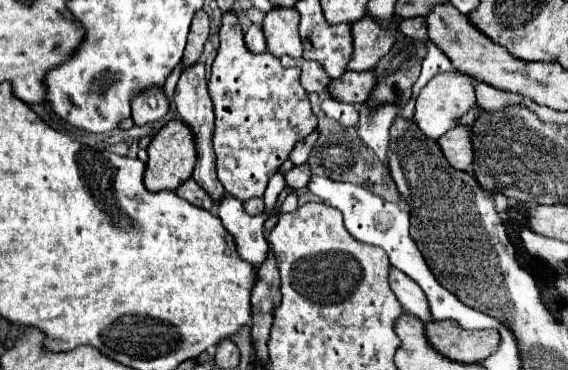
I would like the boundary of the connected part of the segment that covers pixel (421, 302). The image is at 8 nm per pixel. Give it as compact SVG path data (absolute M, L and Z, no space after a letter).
M391 267L389 283L391 283L391 289L393 289L395 297L399 299L405 313L411 313L413 317L419 317L423 323L433 321L431 313L427 309L427 297L423 293L423 289L419 289L419 285L415 285L405 273L401 273L395 267Z

